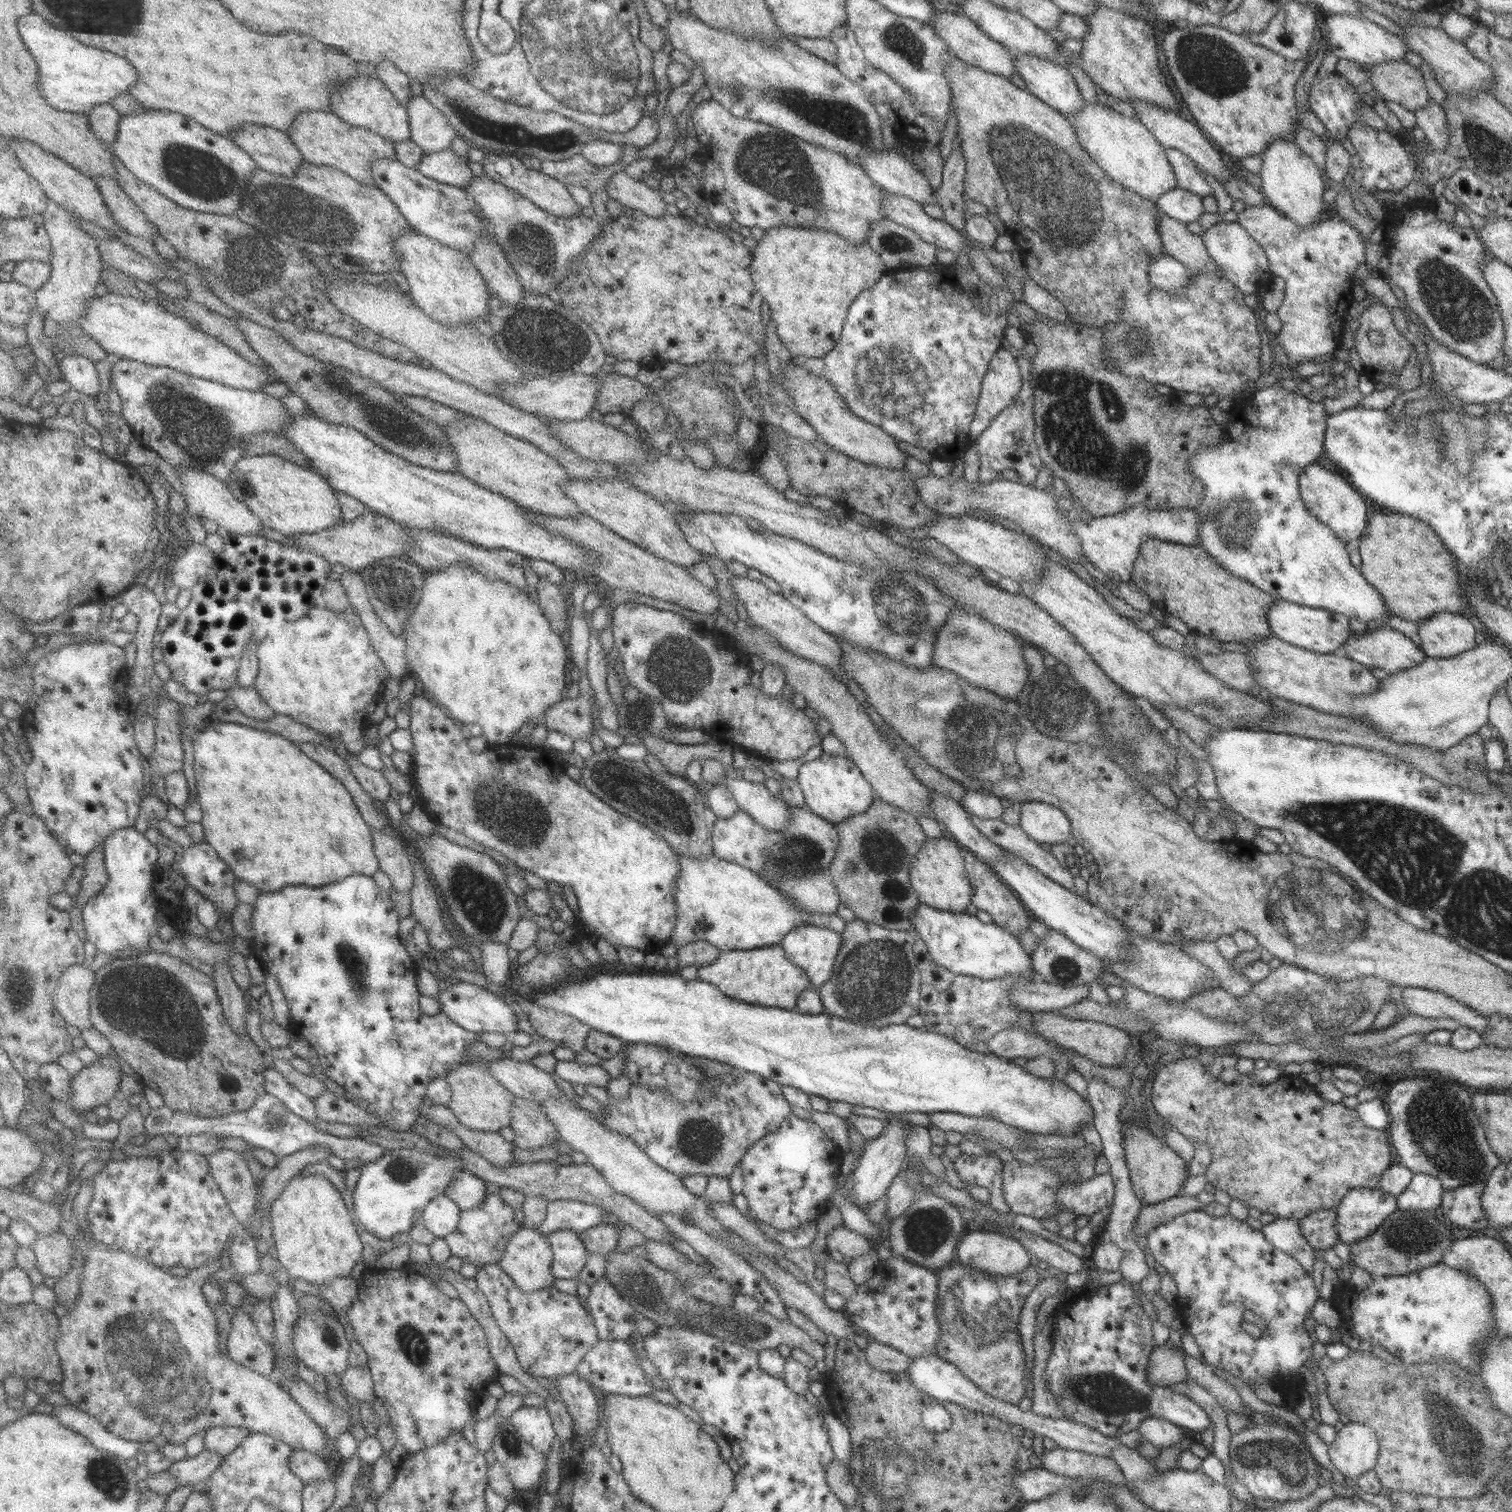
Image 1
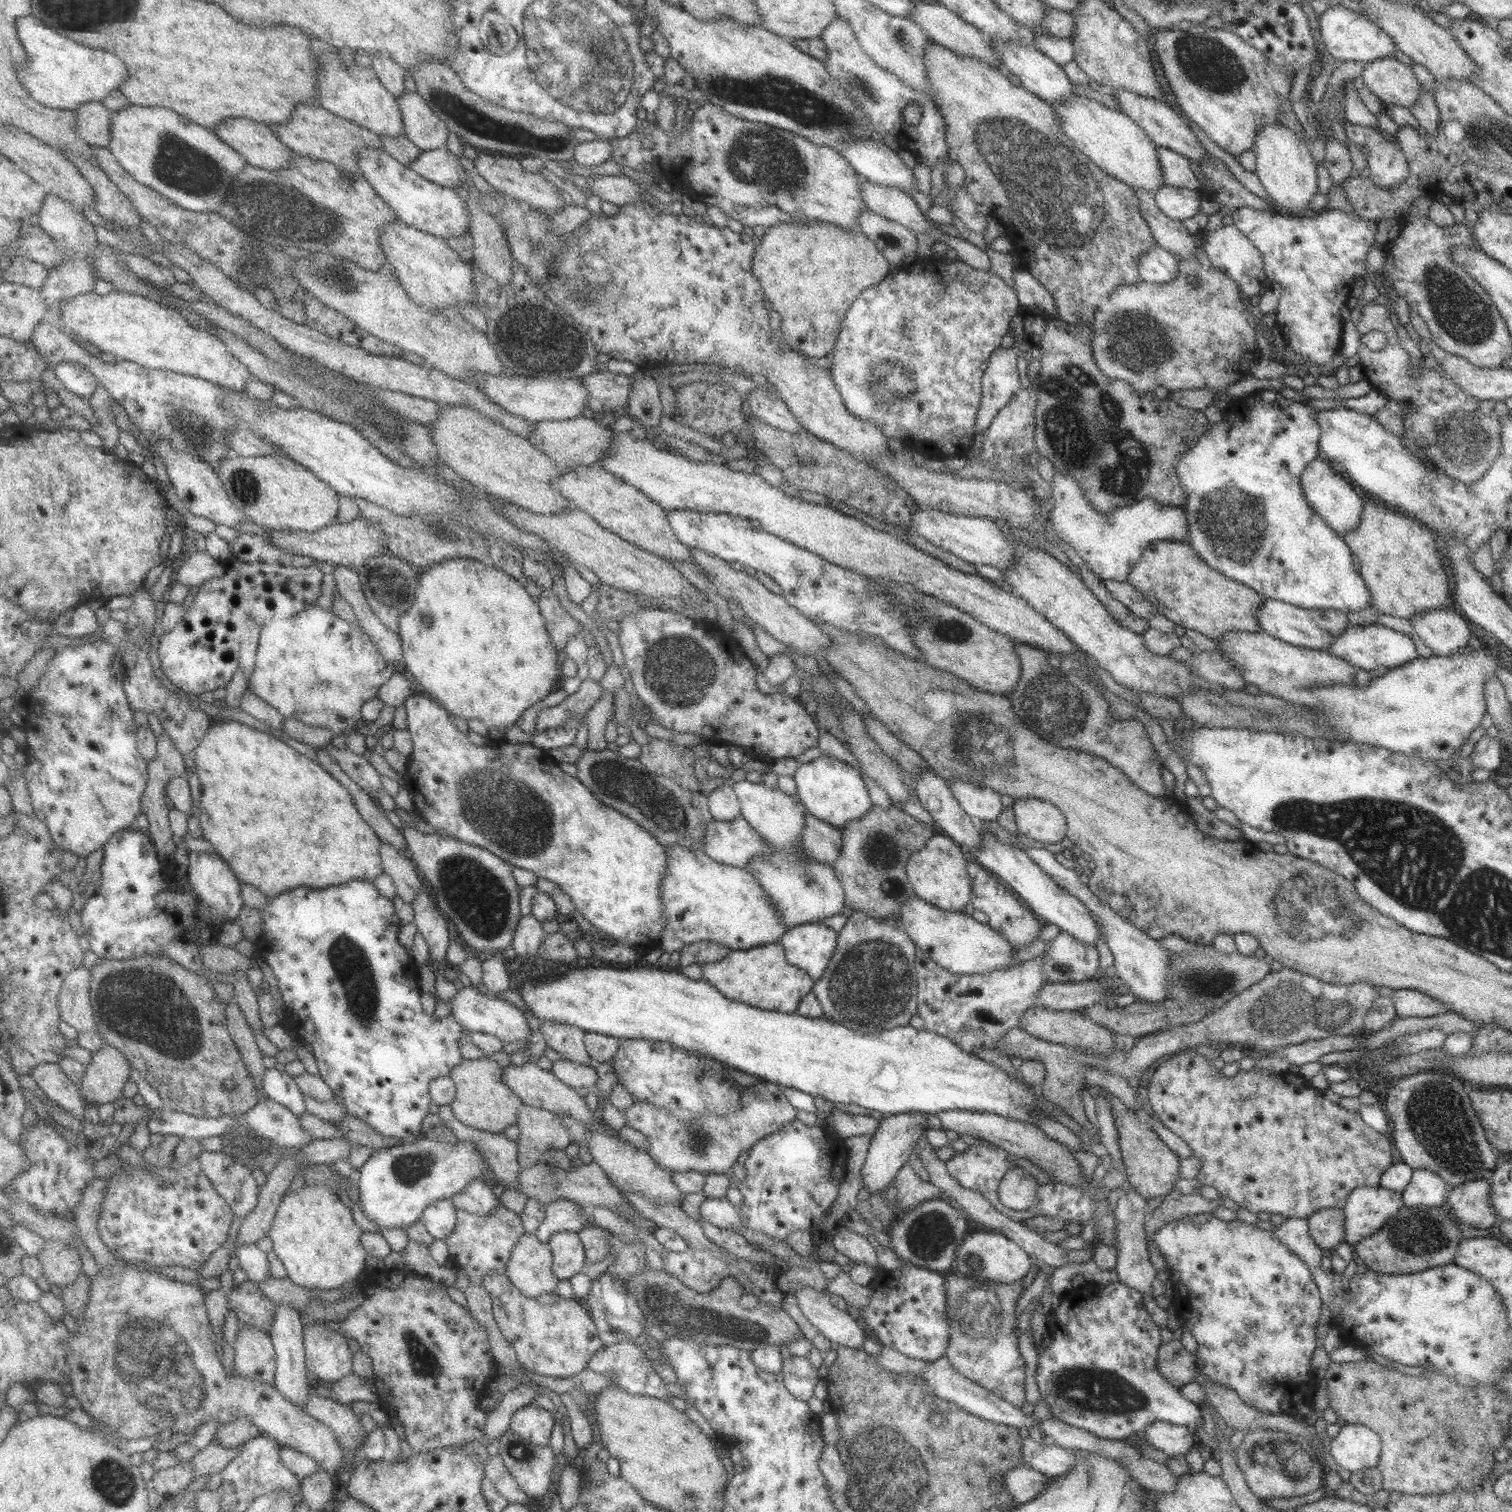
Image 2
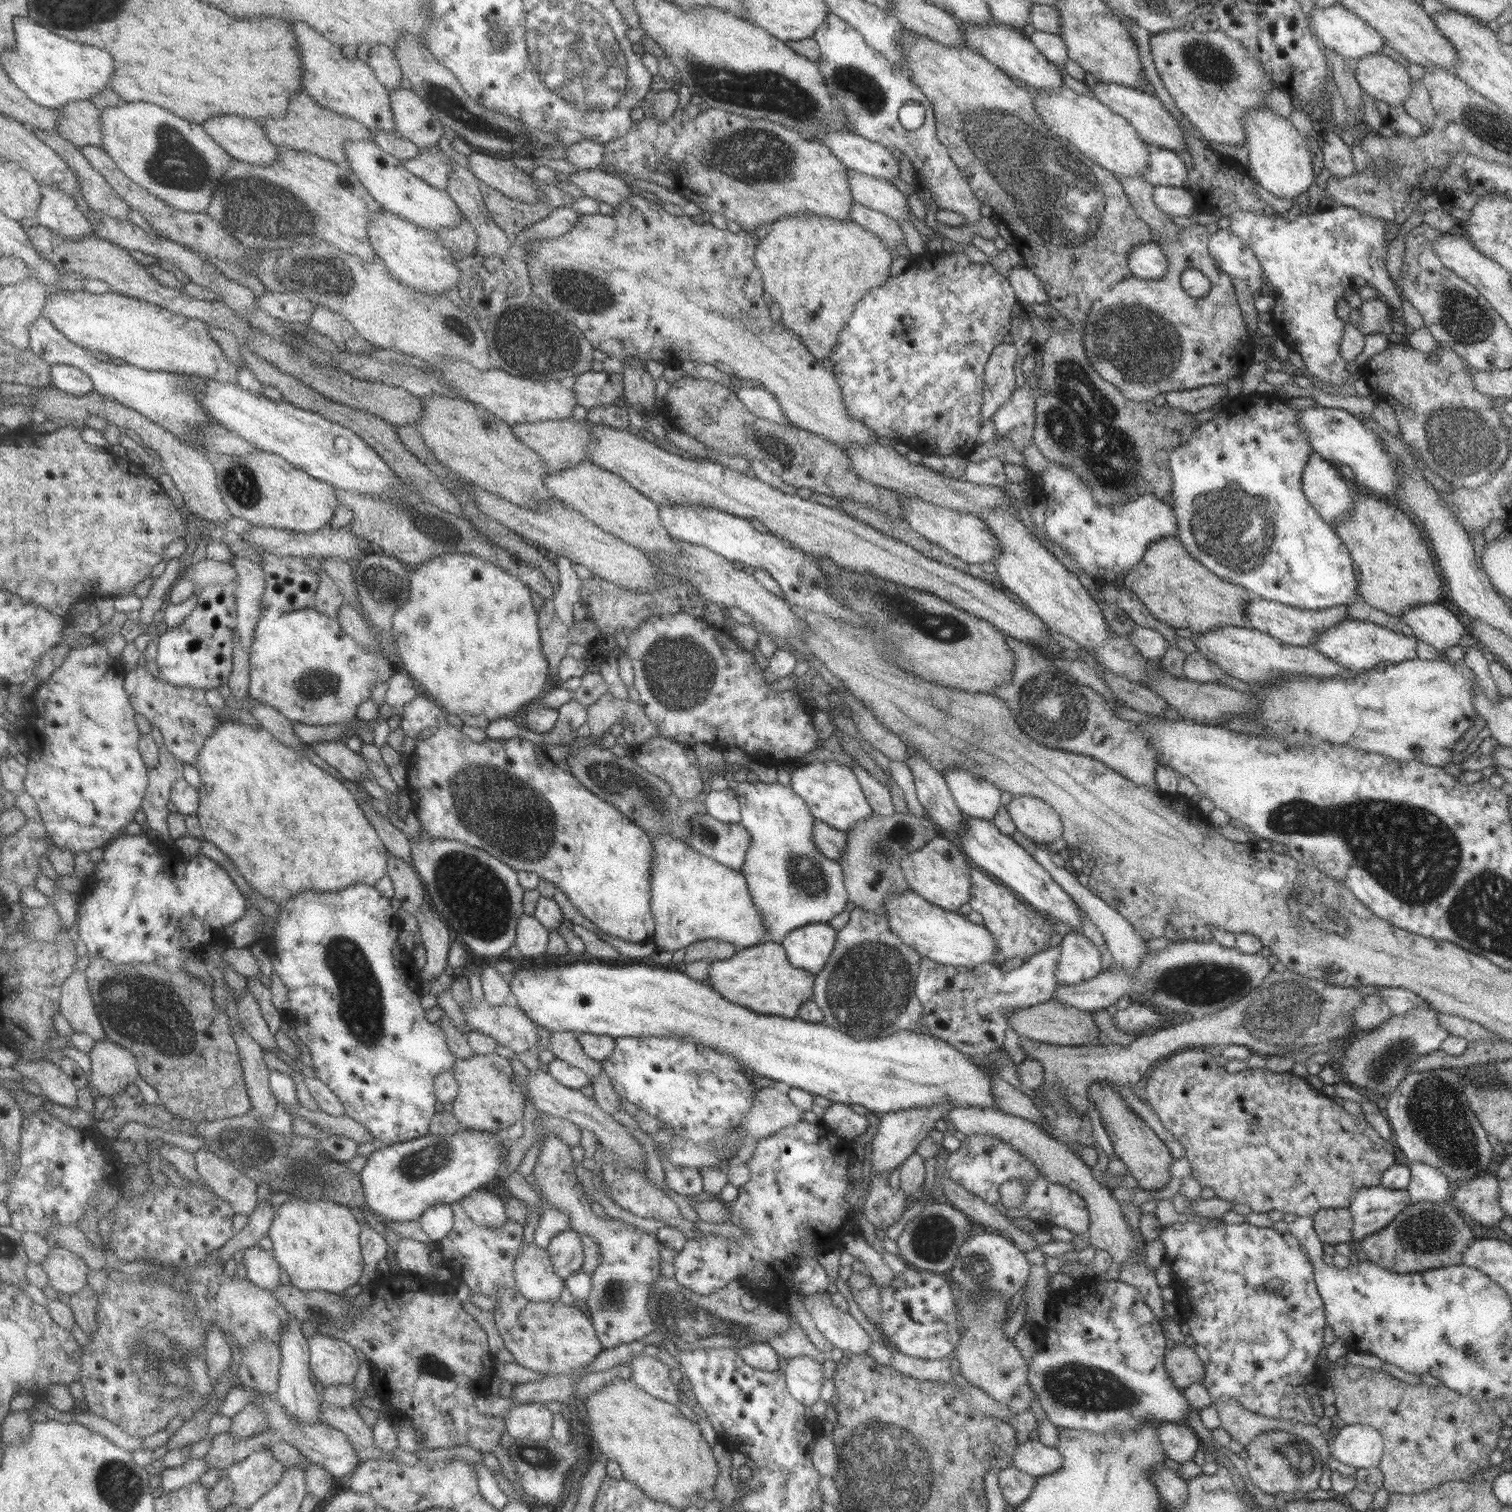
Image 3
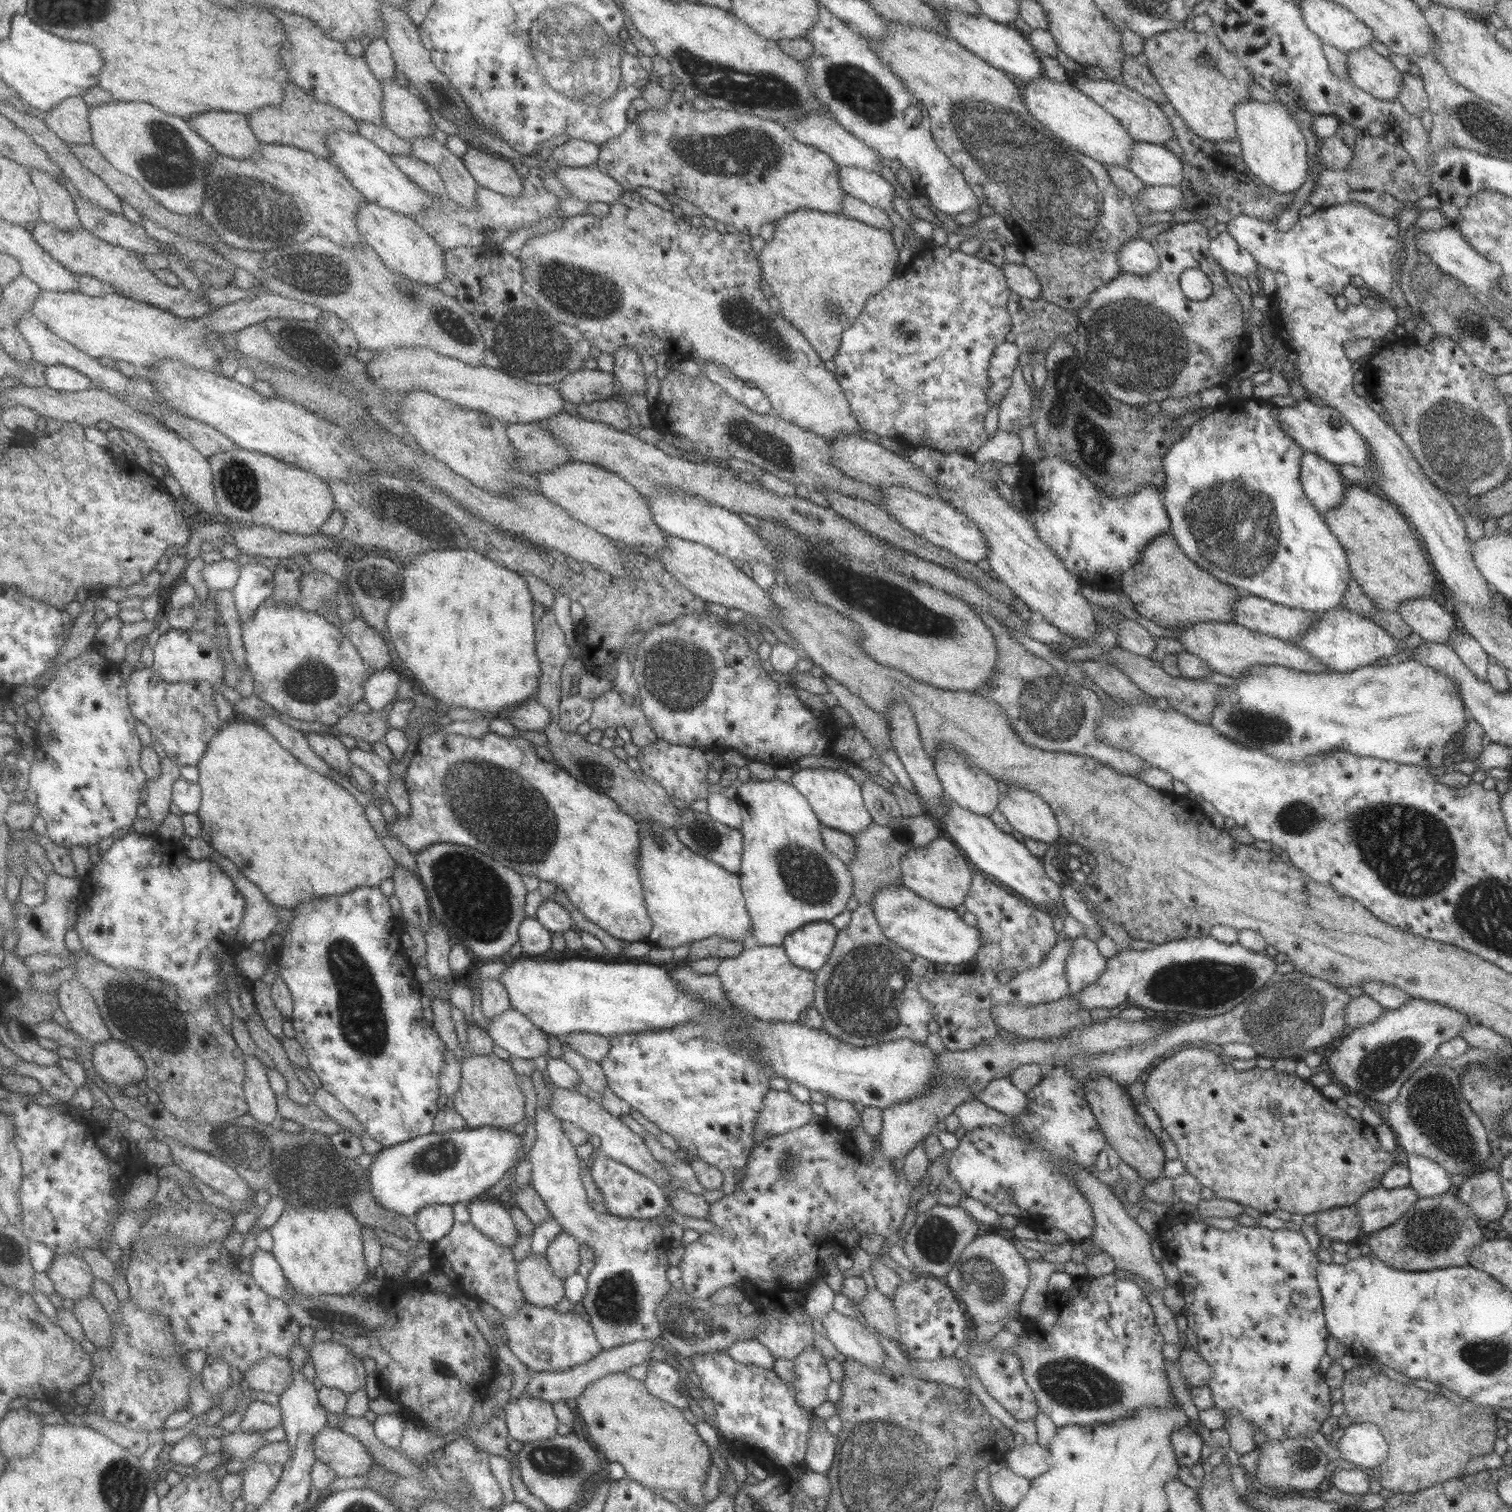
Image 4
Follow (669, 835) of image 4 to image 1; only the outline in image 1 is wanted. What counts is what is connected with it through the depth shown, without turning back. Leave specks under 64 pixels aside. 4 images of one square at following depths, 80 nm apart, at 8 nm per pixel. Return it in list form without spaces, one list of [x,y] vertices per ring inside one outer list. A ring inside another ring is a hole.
[[[678,855],[679,873],[673,886],[677,917],[669,938],[669,943],[678,948],[699,940],[707,940],[722,951],[780,945],[786,934],[798,925],[819,926],[840,934],[845,931],[847,922],[837,912],[805,912],[768,882],[766,877],[753,870],[714,855],[706,858]]]

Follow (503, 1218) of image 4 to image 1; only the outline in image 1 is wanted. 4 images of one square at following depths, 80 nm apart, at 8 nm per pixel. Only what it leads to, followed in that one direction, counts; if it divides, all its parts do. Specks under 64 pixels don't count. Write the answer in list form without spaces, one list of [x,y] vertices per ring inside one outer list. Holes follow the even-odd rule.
[[[469,1170],[458,1173],[458,1177],[456,1177],[446,1195],[454,1198],[463,1212],[482,1207],[486,1198],[491,1196],[488,1194],[488,1182]]]

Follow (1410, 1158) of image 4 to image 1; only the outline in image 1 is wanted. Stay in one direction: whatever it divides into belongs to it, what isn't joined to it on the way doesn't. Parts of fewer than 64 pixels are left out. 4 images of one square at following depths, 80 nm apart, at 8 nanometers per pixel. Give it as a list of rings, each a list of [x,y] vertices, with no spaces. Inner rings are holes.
[[[1414,1174],[1410,1185],[1400,1196],[1396,1197],[1399,1210],[1436,1211],[1442,1205],[1444,1186],[1440,1179],[1430,1174]]]

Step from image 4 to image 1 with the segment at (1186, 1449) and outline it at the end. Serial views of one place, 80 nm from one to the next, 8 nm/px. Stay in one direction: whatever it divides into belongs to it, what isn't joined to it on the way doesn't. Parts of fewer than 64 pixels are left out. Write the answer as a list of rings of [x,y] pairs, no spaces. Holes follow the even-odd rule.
[[[1159,1416],[1145,1418],[1138,1430],[1150,1444],[1160,1448],[1160,1450],[1177,1444],[1183,1438],[1192,1439],[1192,1433],[1189,1433],[1188,1430],[1184,1430]]]

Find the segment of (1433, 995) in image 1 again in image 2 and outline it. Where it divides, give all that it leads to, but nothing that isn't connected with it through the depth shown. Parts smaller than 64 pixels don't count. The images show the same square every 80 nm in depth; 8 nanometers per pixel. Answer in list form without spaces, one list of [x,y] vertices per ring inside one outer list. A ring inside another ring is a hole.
[[[1394,989],[1390,998],[1394,1001],[1398,1018],[1427,1017],[1448,1011],[1440,1001],[1418,990]]]

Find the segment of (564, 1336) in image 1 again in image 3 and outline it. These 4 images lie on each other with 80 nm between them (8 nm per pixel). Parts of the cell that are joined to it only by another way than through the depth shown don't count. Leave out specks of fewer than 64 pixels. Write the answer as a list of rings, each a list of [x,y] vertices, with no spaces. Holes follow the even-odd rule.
[[[503,1286],[494,1314],[506,1347],[516,1360],[542,1375],[584,1369],[604,1350],[592,1320],[575,1305],[564,1305],[560,1299],[530,1302],[518,1288]]]

